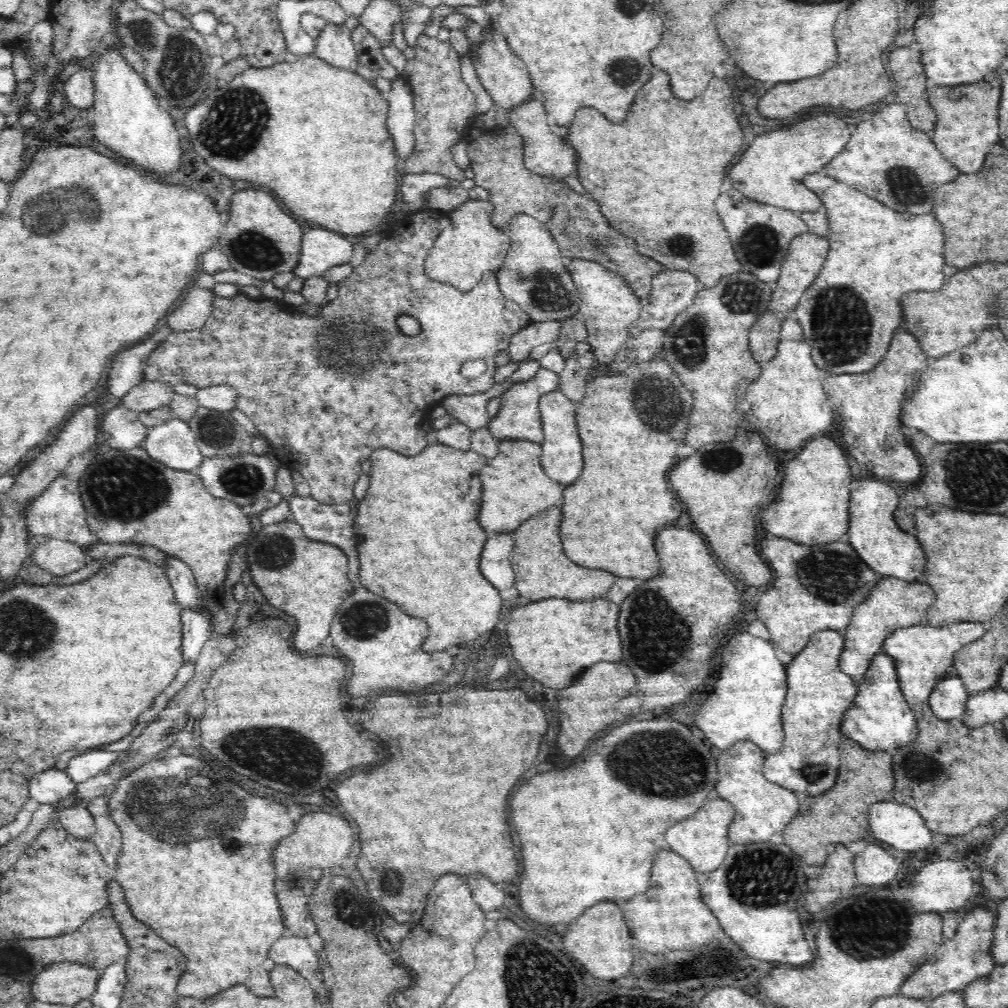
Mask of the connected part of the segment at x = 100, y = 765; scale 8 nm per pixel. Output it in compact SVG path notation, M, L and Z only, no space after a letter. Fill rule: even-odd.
M88 750L72 758L65 768L74 784L93 778L104 772L114 761L120 761L119 752Z

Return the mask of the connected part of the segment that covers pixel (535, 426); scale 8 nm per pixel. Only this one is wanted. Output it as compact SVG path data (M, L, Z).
M544 368L526 382L513 384L500 398L501 407L495 417L491 417L487 426L496 440L504 438L528 439L530 442L541 443L544 440L543 422L539 407L540 398L545 394L558 390L559 374Z

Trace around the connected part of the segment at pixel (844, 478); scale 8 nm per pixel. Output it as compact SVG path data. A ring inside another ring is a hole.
M832 438L808 442L802 452L786 464L786 474L778 492L778 500L762 514L764 530L780 538L816 546L840 540L848 530L850 502L850 466L846 454Z

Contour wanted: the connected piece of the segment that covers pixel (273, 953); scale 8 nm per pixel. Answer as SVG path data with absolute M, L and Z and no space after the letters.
M280 937L276 944L272 945L270 950L270 958L276 962L276 965L284 964L296 970L301 976L307 980L314 979L313 989L319 987L319 979L314 975L318 966L318 956L316 952L310 948L306 938L296 937Z

